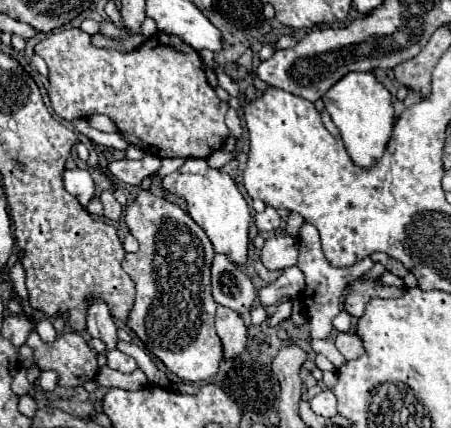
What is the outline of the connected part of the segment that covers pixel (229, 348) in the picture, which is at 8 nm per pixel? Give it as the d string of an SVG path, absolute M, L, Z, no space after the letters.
M219 306L217 314L215 314L215 328L217 328L217 334L223 342L225 360L231 360L245 350L247 328L235 310Z

